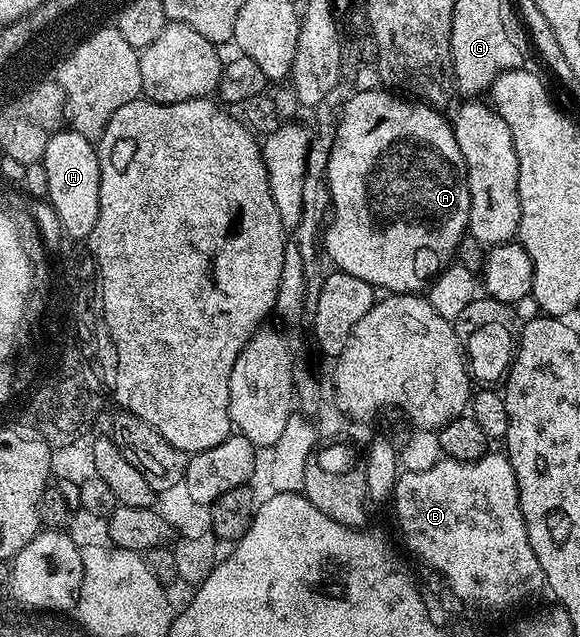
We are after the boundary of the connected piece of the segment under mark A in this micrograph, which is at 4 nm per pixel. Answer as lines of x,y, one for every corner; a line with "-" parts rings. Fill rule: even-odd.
386,89
358,91
352,101
348,103
347,109
339,117
335,143
332,145
327,167
332,218
324,231
324,255
325,258
327,255
334,262
333,266
337,270
348,273
352,277
360,277
360,281
368,281
368,285
372,285
376,289
382,290
383,287
383,292
409,295
421,292
434,276
445,271
451,260
455,258
460,241
468,234
470,226
470,194
468,193
464,157
460,153
460,145
456,145
454,128
451,120
447,116
445,119
442,115
445,114
439,108
431,107
429,103
411,101
409,98
399,97

